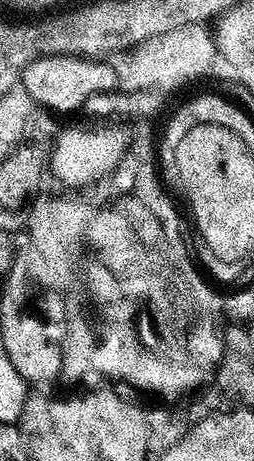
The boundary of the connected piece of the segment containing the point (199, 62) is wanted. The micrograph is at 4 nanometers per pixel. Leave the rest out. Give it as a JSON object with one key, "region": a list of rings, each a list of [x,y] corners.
{"region":[[[202,23],[181,26],[157,40],[159,50],[143,46],[126,53],[125,62],[117,68],[120,89],[124,92],[152,91],[157,89],[166,94],[189,82],[208,74],[213,62],[219,58],[219,46],[216,37],[211,36],[207,26]]]}

